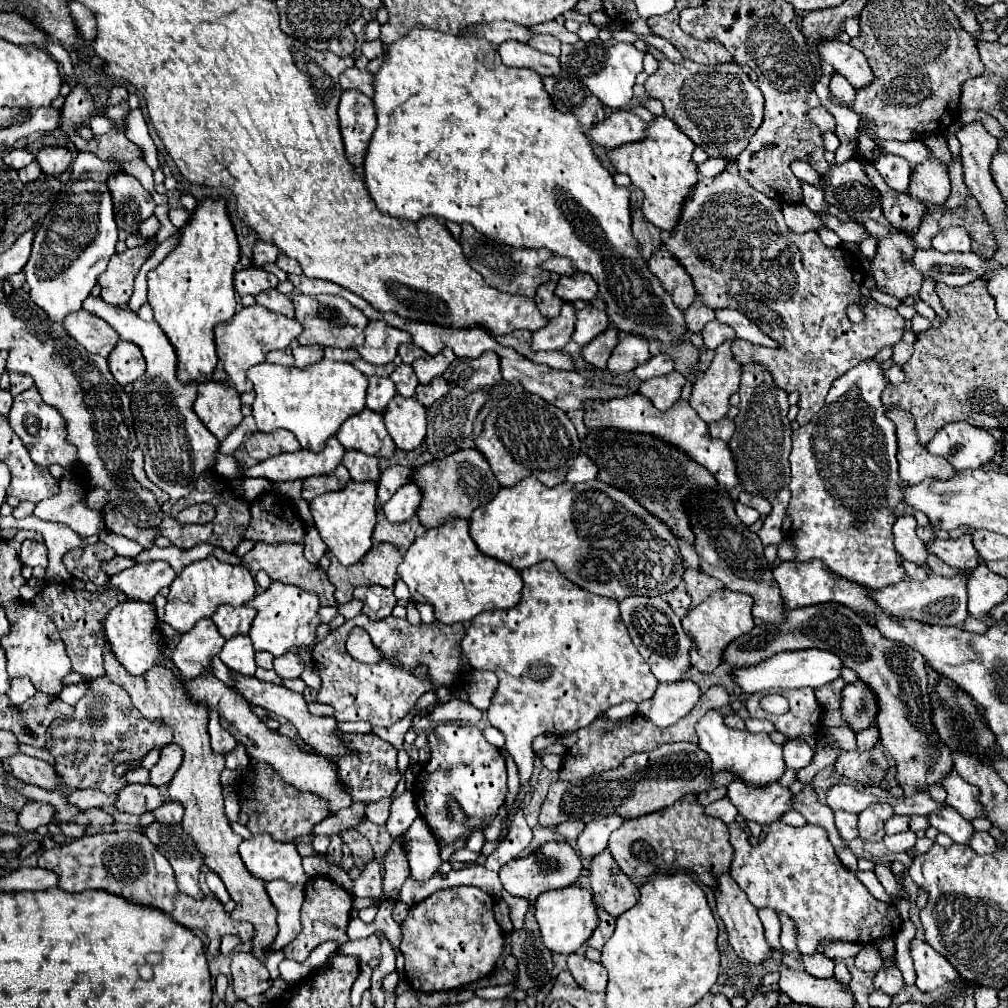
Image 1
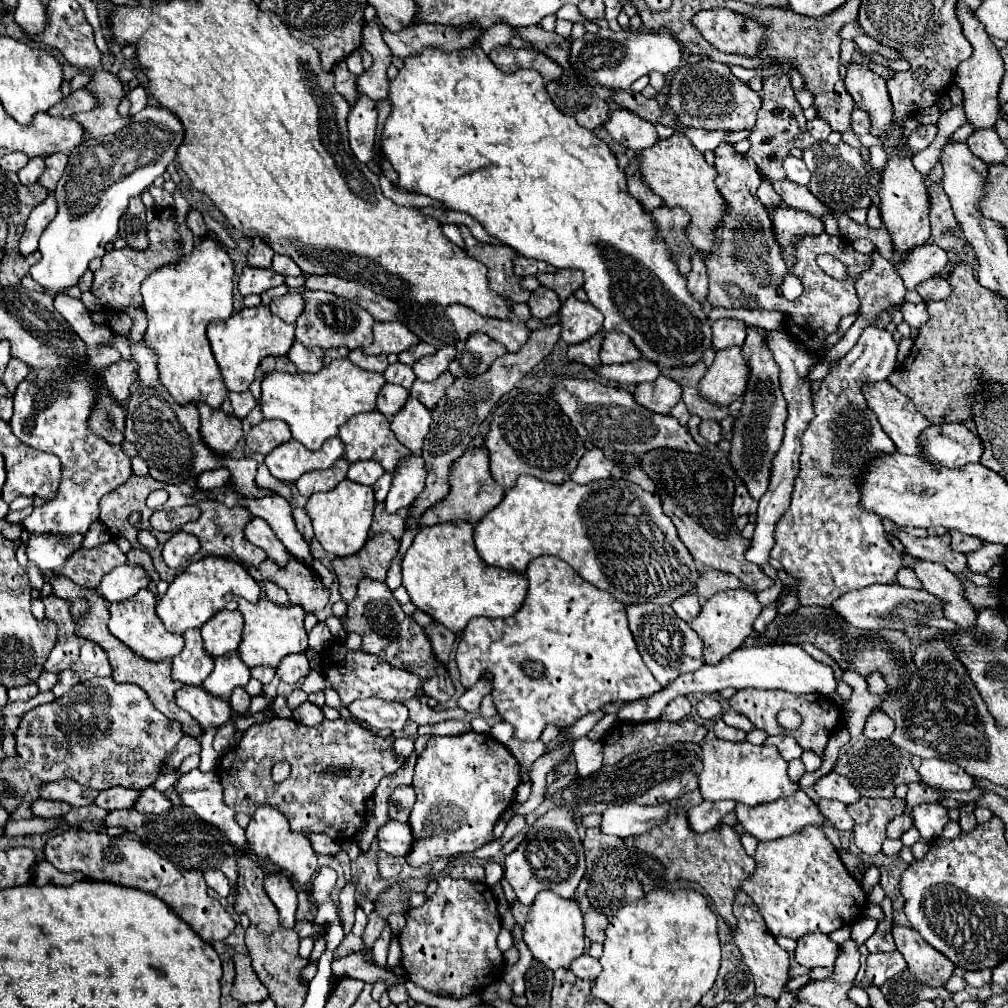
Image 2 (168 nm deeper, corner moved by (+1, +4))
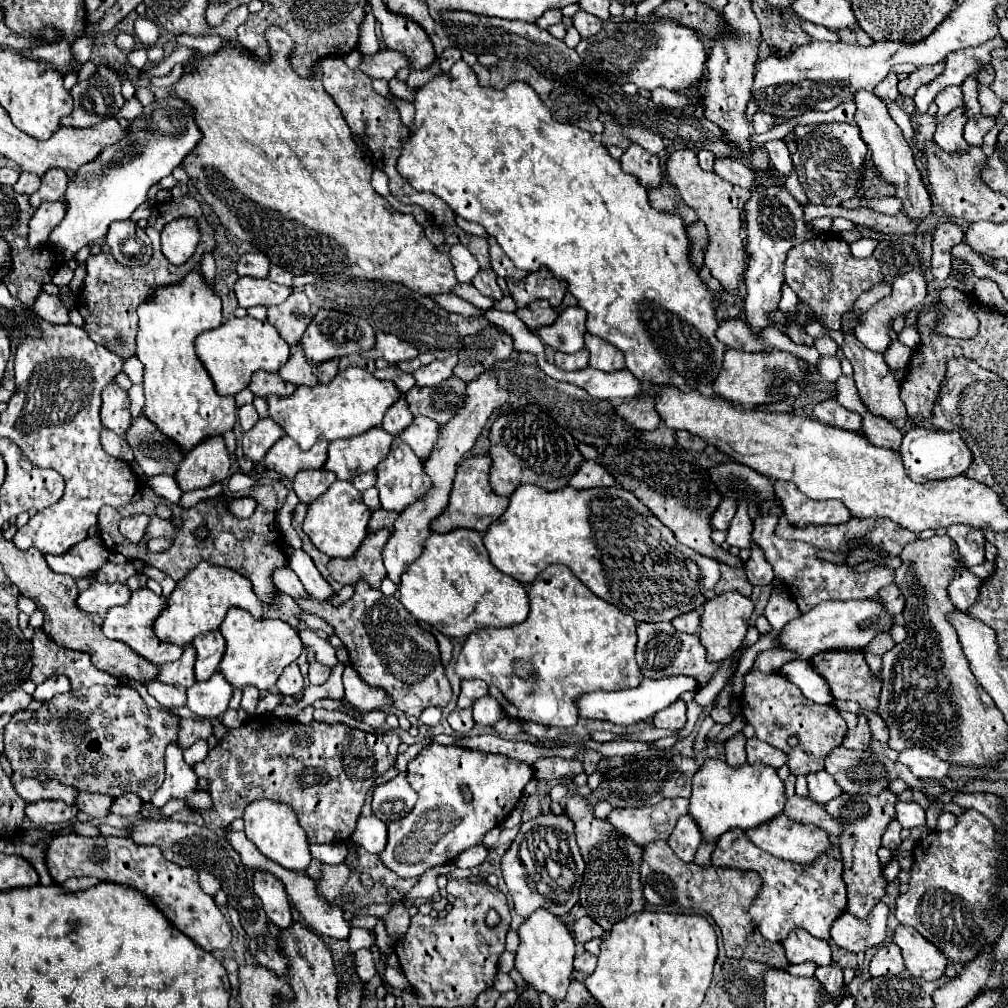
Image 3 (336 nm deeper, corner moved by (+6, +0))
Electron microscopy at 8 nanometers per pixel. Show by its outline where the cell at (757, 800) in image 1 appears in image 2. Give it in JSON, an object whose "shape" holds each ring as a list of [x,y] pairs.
{"shape":[[[803,790],[795,792],[795,796],[789,796],[787,800],[773,800],[771,804],[759,804],[759,808],[743,808],[743,804],[737,804],[735,814],[739,818],[739,824],[757,840],[777,840],[801,830],[807,824],[819,826],[825,820],[815,802]]]}

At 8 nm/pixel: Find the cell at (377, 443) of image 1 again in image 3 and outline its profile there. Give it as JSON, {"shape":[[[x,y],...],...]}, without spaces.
{"shape":[[[372,428],[362,436],[334,440],[328,446],[328,460],[324,470],[336,474],[338,480],[352,480],[358,474],[374,472],[376,466],[388,456],[392,436],[382,428]]]}

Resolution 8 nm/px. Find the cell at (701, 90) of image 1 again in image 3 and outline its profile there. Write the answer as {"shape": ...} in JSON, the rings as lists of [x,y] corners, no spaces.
{"shape":[[[756,112],[754,114],[754,120],[752,120],[752,126],[756,130],[756,134],[764,134],[768,130],[772,130],[772,126],[776,124],[776,118],[766,114],[766,112]]]}

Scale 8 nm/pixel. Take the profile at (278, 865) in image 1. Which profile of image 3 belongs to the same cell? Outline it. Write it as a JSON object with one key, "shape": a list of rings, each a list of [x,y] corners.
{"shape":[[[266,798],[250,802],[244,812],[244,834],[252,840],[254,846],[258,846],[258,850],[264,856],[270,856],[270,860],[278,862],[286,870],[304,872],[312,860],[306,832],[304,828],[300,828],[298,816],[288,804],[266,800]]]}

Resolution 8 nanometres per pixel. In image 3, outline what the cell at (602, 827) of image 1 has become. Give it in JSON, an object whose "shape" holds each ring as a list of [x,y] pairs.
{"shape":[[[686,798],[662,800],[656,806],[614,810],[608,816],[608,822],[636,844],[646,846],[654,840],[668,840],[670,832],[676,826],[676,820],[686,814],[686,808]]]}

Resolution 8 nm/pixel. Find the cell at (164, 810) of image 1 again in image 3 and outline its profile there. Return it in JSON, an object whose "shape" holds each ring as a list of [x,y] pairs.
{"shape":[[[122,794],[122,796],[114,798],[110,812],[118,814],[118,816],[134,816],[140,812],[140,808],[142,808],[142,802],[136,794]]]}

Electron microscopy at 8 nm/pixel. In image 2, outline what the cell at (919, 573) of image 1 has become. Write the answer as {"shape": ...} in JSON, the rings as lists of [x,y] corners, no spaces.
{"shape":[[[903,566],[903,568],[899,570],[899,574],[897,574],[897,582],[903,584],[903,586],[907,586],[907,588],[921,588],[919,578],[917,578],[915,572],[913,572],[911,568],[907,568],[907,566]]]}

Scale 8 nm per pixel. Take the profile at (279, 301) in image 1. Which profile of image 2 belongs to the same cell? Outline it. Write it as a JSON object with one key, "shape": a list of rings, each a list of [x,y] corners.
{"shape":[[[287,292],[285,296],[273,298],[269,304],[271,312],[277,314],[283,322],[295,324],[297,316],[303,312],[303,298],[299,292]]]}

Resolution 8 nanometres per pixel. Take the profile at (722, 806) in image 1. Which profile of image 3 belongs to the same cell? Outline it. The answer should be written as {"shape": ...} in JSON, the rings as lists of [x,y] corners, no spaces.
{"shape":[[[686,814],[678,819],[667,842],[680,860],[692,862],[692,858],[694,858],[700,842],[702,842],[700,832],[698,832],[698,824],[694,824],[692,816]]]}

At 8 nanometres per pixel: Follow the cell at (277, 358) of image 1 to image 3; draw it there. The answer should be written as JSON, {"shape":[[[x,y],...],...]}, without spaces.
{"shape":[[[258,370],[252,376],[252,382],[250,382],[248,388],[252,390],[254,396],[262,396],[262,398],[272,396],[272,394],[276,394],[276,396],[292,396],[292,392],[296,390],[294,384],[288,384],[278,374],[268,374],[264,370]]]}

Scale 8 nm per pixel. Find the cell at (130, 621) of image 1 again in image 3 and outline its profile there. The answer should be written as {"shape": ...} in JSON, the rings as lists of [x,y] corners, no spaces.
{"shape":[[[140,588],[136,592],[132,592],[130,600],[124,604],[124,606],[114,606],[110,608],[110,612],[106,614],[104,618],[104,624],[102,624],[102,632],[112,638],[112,640],[120,640],[120,642],[126,642],[136,654],[140,654],[142,658],[146,658],[150,664],[154,666],[162,666],[166,662],[174,662],[182,656],[184,648],[182,646],[174,646],[174,644],[168,644],[168,642],[162,642],[158,640],[158,636],[154,634],[152,626],[154,626],[154,620],[160,616],[160,612],[166,610],[166,598],[162,596],[156,596],[152,590],[148,588]]]}

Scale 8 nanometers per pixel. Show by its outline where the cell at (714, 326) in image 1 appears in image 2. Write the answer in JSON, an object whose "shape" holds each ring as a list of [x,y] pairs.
{"shape":[[[721,318],[711,324],[713,332],[713,348],[723,350],[729,346],[743,346],[745,342],[745,326],[741,320],[731,320],[731,318]]]}

